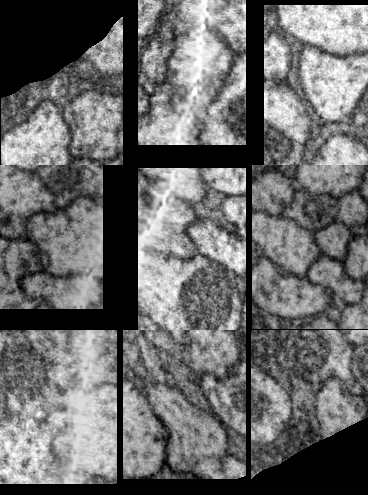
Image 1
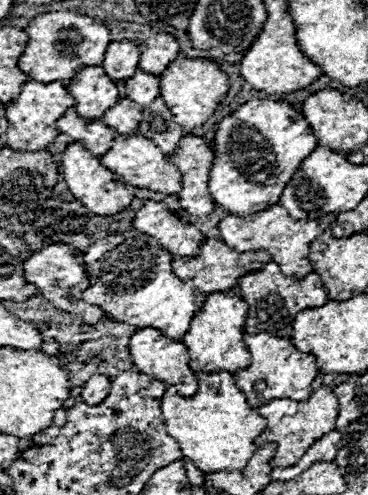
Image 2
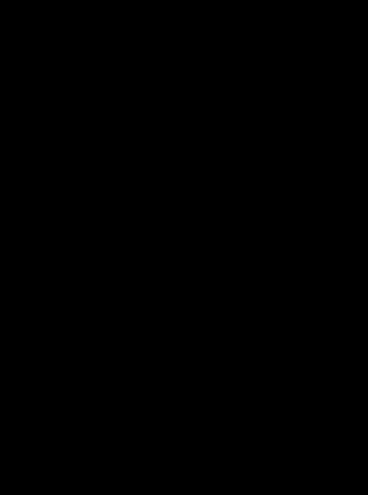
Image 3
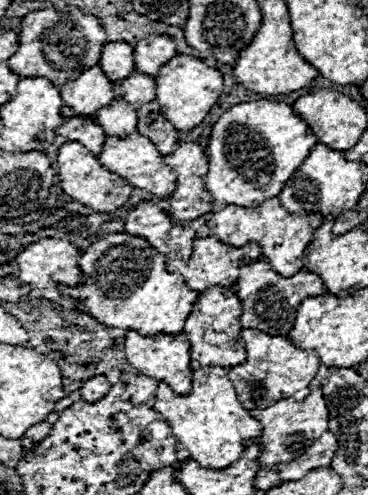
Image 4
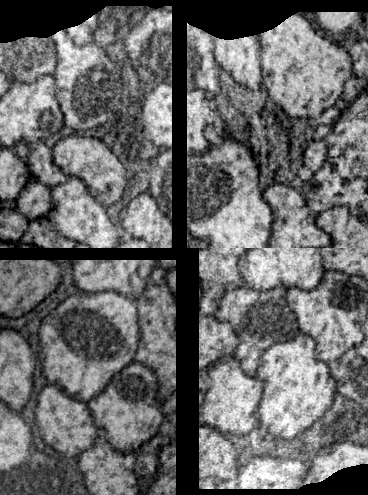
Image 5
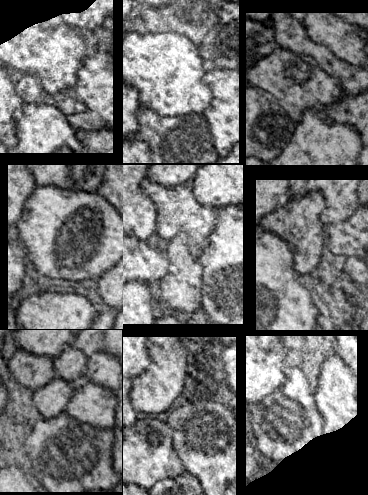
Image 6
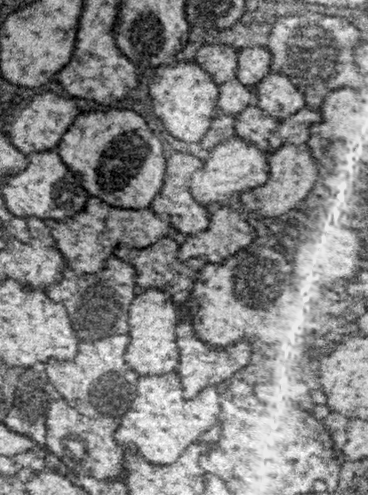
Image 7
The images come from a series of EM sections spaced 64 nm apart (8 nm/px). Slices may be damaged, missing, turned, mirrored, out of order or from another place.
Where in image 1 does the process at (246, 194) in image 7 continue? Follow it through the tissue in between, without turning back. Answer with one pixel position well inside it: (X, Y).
(285, 297)

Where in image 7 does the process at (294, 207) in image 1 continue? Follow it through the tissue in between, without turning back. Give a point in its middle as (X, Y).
(223, 128)

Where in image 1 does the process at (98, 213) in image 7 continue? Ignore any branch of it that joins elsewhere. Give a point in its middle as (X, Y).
(160, 136)

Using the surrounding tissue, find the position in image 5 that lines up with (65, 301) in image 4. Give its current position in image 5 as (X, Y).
(225, 135)

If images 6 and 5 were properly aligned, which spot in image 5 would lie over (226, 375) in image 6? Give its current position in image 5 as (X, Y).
(143, 124)

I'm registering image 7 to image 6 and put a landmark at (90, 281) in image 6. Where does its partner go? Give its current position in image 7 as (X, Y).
(163, 149)

